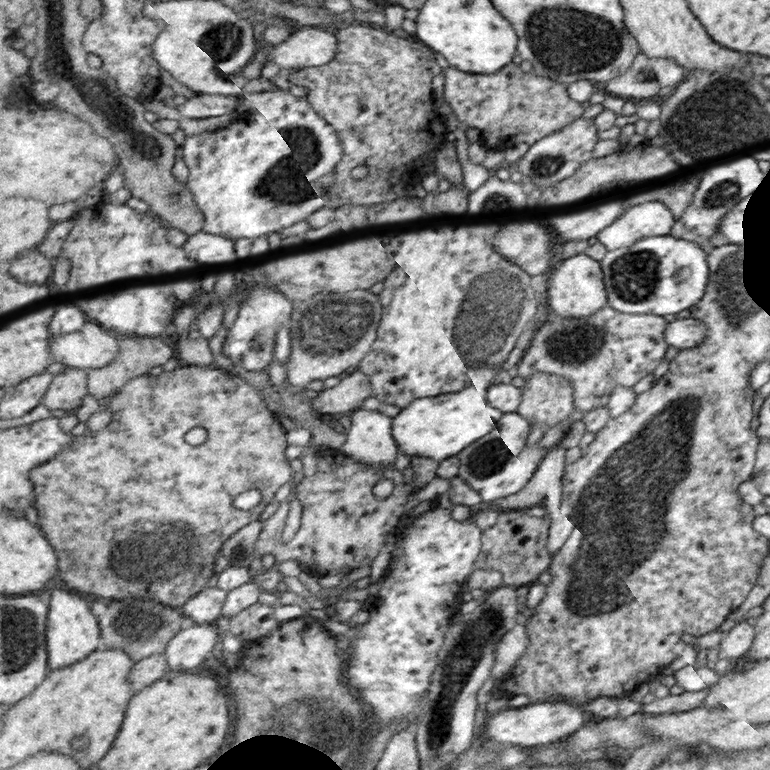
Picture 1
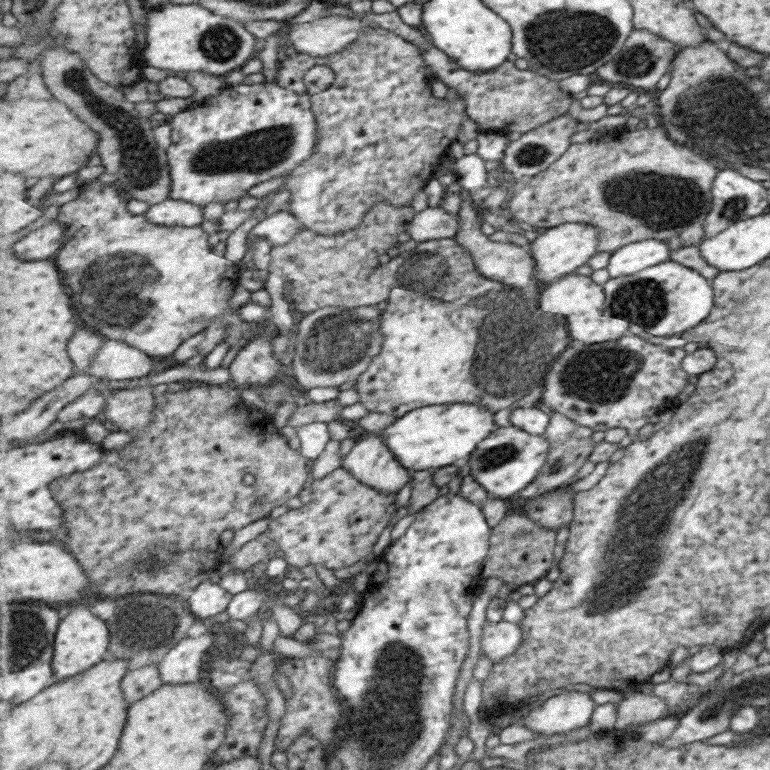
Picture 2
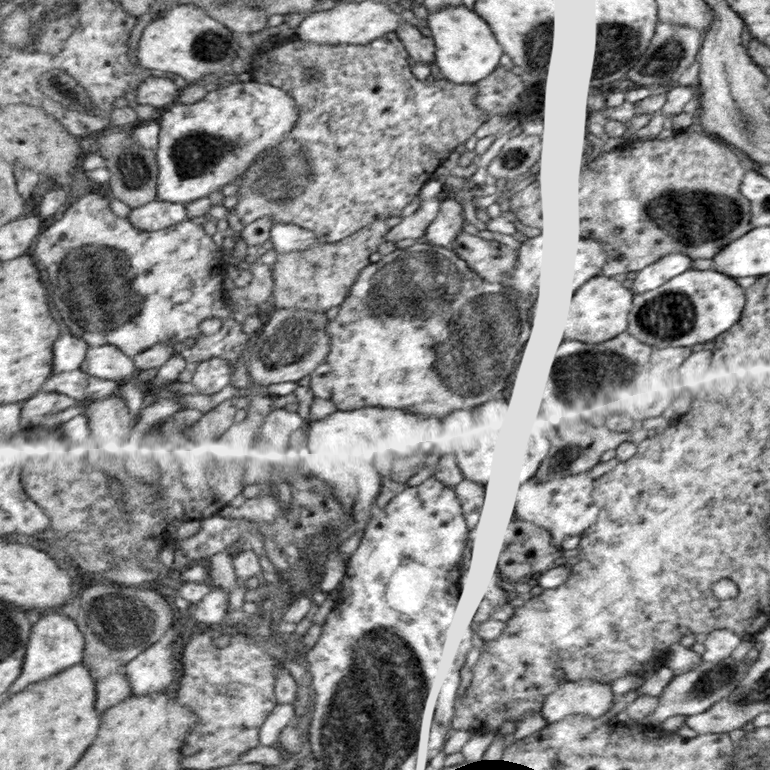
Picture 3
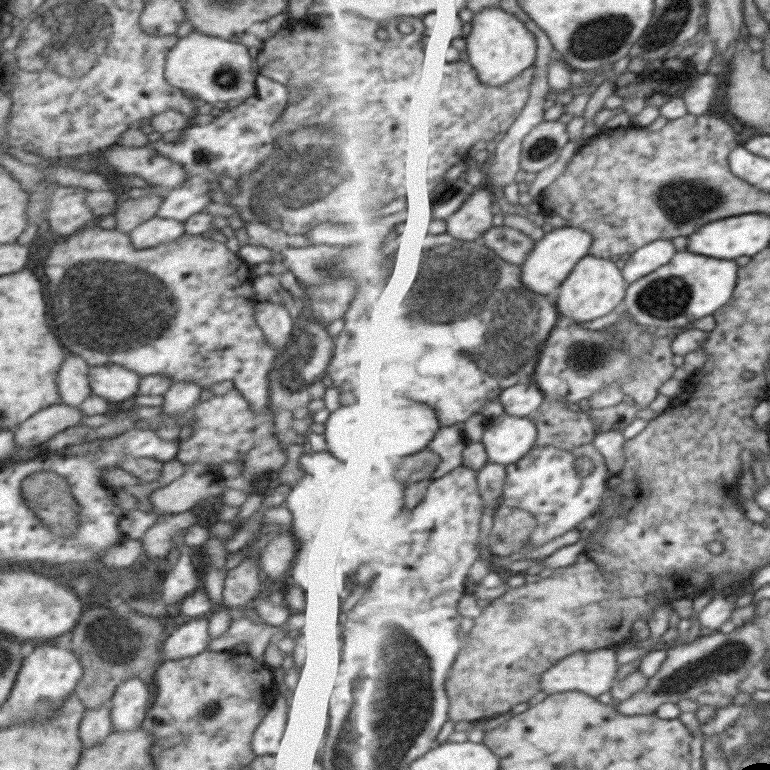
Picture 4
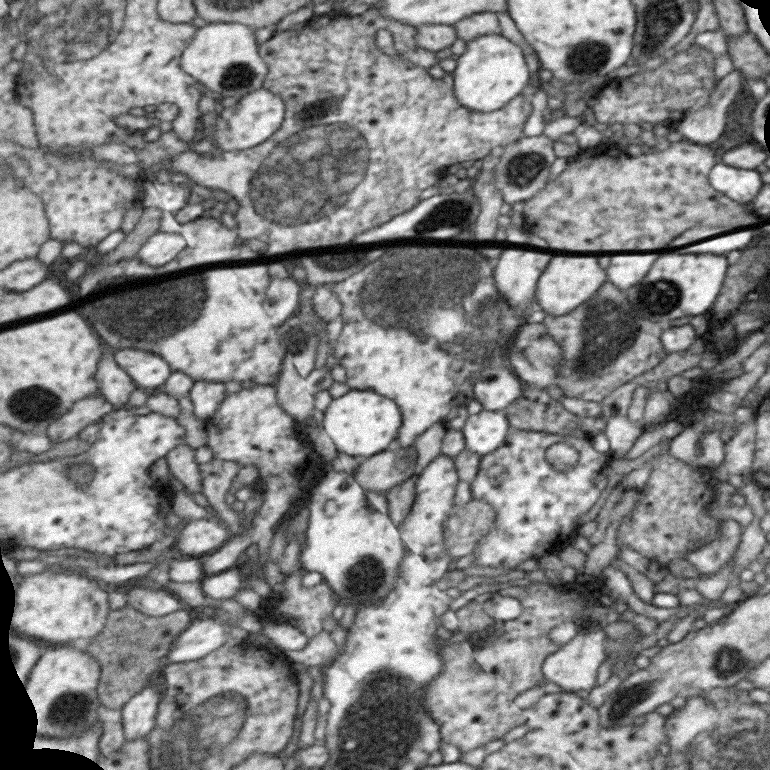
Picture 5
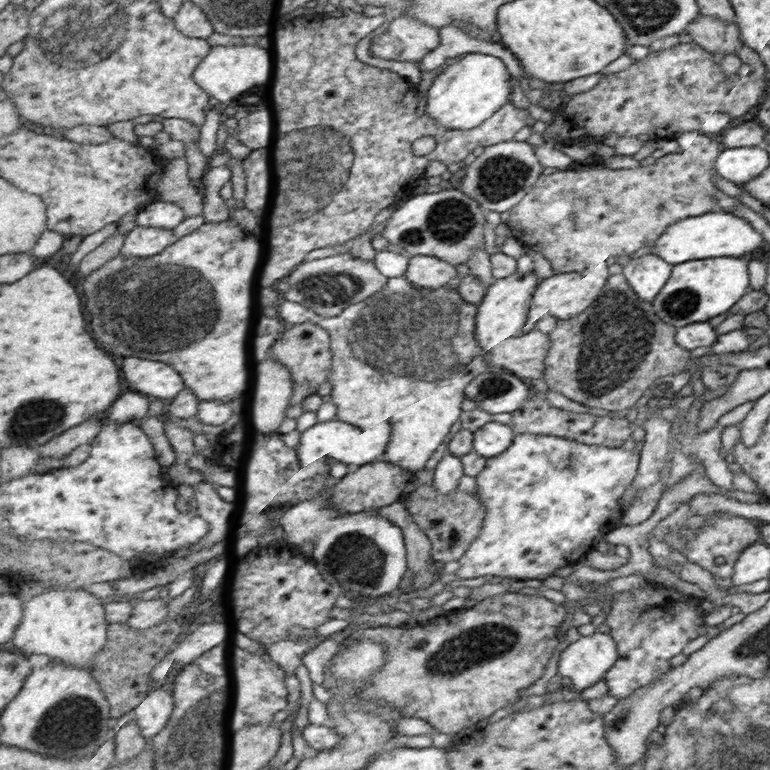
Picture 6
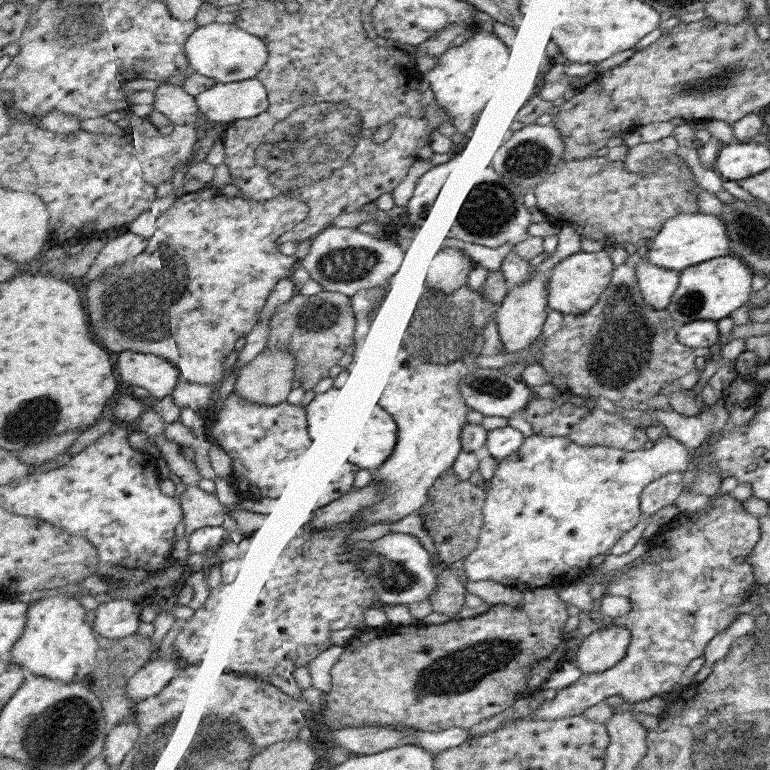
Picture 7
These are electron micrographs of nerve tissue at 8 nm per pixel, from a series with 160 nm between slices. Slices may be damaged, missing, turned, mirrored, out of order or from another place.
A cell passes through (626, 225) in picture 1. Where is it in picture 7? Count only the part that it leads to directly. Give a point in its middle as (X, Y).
(658, 284)

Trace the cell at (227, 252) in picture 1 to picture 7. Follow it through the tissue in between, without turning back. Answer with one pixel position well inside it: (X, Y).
(128, 246)

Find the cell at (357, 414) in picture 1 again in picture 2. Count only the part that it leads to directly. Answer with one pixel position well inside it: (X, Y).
(373, 462)

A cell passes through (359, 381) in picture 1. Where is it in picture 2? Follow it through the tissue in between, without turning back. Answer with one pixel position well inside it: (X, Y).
(326, 412)

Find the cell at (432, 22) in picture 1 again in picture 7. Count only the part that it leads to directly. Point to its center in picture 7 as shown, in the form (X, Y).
(470, 76)

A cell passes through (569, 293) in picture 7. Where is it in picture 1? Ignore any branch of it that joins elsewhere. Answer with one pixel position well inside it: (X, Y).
(578, 288)

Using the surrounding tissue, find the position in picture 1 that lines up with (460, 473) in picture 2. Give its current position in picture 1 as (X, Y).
(452, 471)

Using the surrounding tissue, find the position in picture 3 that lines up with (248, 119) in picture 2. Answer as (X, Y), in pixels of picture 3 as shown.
(238, 119)

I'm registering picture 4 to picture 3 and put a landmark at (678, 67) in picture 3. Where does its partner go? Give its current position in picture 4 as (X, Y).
(677, 48)

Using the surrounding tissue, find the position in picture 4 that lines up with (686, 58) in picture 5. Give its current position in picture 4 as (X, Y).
(702, 40)

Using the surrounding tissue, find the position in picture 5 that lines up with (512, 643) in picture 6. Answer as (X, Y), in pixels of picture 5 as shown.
(509, 639)

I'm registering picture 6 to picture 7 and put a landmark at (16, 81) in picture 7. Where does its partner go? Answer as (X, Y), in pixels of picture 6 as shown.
(21, 84)

